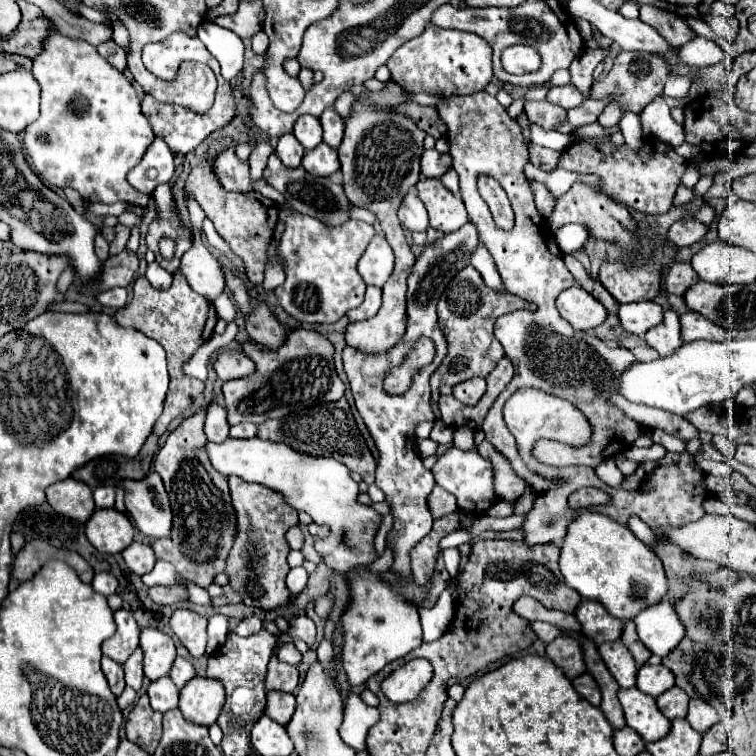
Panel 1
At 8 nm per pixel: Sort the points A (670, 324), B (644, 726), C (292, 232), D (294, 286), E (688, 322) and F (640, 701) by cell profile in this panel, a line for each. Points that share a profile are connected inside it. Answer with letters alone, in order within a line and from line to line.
A
B F
C D
E

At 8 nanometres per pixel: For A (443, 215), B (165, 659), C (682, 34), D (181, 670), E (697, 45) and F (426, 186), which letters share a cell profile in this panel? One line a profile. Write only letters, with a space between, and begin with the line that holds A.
A F
B
C
D
E

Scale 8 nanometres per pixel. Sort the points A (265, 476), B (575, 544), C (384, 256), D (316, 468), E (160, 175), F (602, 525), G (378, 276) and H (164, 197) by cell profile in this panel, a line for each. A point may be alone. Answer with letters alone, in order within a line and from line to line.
A D
B F
C G
E
H

